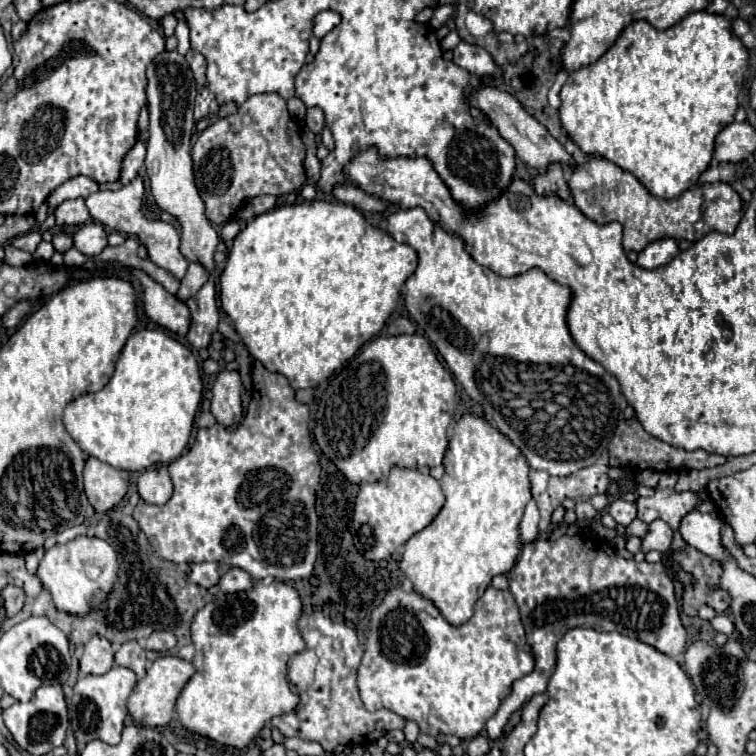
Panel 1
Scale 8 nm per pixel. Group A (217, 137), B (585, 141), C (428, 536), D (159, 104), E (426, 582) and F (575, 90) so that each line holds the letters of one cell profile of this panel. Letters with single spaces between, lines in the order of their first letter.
A
B F
C E
D

